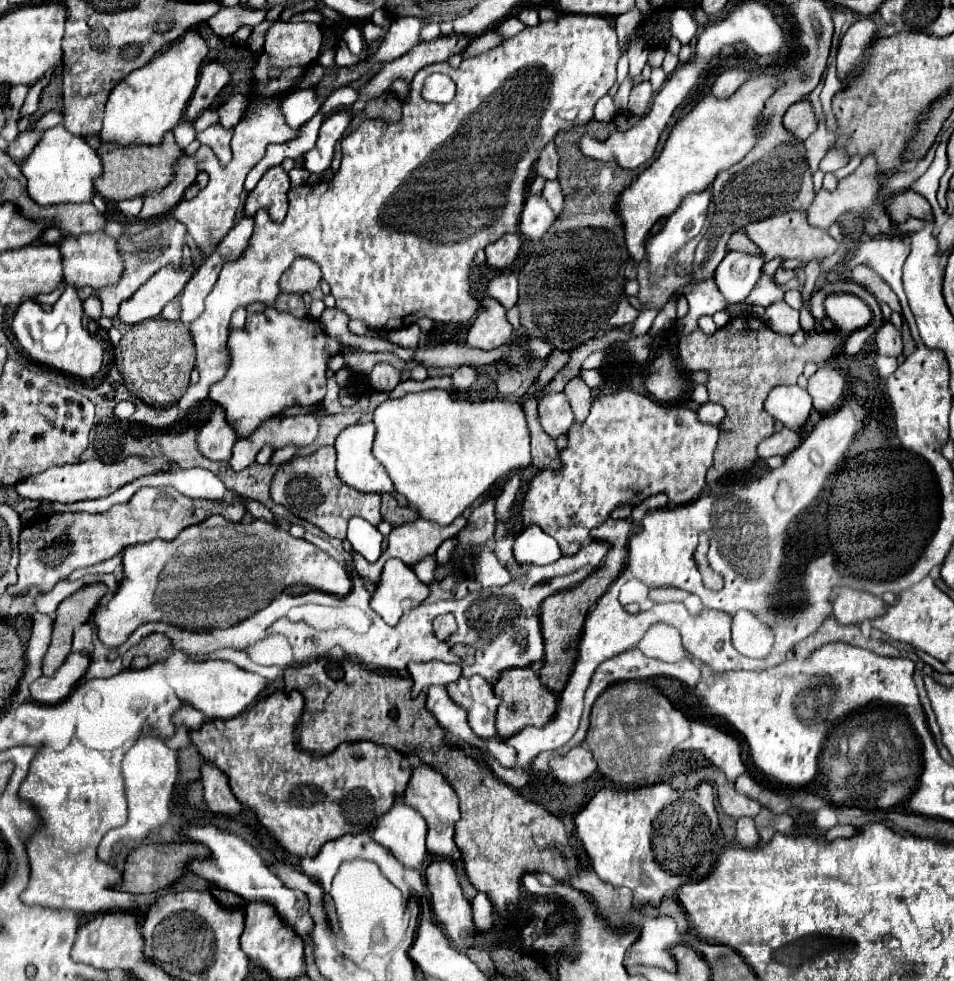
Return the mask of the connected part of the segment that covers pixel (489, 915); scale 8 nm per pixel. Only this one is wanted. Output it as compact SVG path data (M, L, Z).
M479 892L473 900L473 920L479 930L489 930L493 924L493 904L483 892Z

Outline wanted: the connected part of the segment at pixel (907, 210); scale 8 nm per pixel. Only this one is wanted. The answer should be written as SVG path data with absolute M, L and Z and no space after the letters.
M905 190L905 192L889 198L885 202L885 206L887 206L887 212L889 212L891 220L897 222L897 224L905 222L905 218L909 214L915 216L915 218L921 218L921 220L925 220L923 216L933 216L929 202L921 194L917 194L913 190Z

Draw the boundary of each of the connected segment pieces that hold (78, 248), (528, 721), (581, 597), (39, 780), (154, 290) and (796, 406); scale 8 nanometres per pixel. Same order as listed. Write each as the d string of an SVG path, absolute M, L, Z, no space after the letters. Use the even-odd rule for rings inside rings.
M97 232L97 234L81 234L81 236L63 236L59 242L61 258L63 258L63 278L69 286L81 288L81 286L91 286L91 288L103 288L109 284L115 284L121 278L123 264L121 264L121 254L117 252L117 242L115 238Z
M513 668L513 670L501 672L493 690L501 698L501 704L499 704L497 716L495 716L495 728L503 740L517 734L525 726L545 726L555 716L557 698L553 692L549 692L541 684L541 680L533 668Z
M613 538L607 542L611 544L611 550L605 558L605 564L599 570L595 570L591 576L587 576L579 586L575 586L571 590L563 590L559 594L553 594L541 602L541 630L543 630L543 642L545 642L545 660L539 670L539 676L557 694L565 688L565 684L569 680L569 672L577 658L577 644L579 644L581 628L585 624L589 610L605 594L605 590L613 582L613 576L619 576L625 556L627 556L627 552L619 548L619 544L613 544Z
M135 738L127 742L127 746L115 750L89 750L79 740L71 740L71 744L63 750L39 748L27 778L19 788L19 798L29 802L41 820L39 830L27 840L27 858L29 858L29 884L21 892L21 902L29 906L45 906L57 910L73 910L79 914L99 914L107 910L127 910L133 908L133 896L117 890L115 886L121 882L121 872L113 866L101 862L97 858L97 842L111 828L123 826L127 822L127 798L125 798L125 780L121 774L121 760L127 750L135 744Z
M197 248L197 252L191 256L191 264L183 262L181 268L173 268L173 264L169 264L169 268L161 268L131 298L121 302L119 320L125 324L139 324L143 320L157 318L165 304L183 290L183 284L189 282L193 270L197 270L203 260L205 252Z
M777 386L765 400L765 410L791 430L799 430L805 424L811 408L811 396L799 386Z

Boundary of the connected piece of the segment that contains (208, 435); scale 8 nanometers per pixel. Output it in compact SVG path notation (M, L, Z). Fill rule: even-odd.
M215 408L209 422L197 434L197 450L209 460L229 460L233 444L237 442L235 430L225 420L221 408Z

